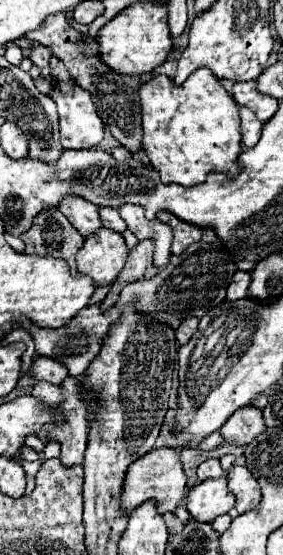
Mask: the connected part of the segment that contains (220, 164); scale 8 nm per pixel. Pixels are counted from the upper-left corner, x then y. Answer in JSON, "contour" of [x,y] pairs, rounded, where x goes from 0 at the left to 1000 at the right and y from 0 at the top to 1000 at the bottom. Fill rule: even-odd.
{"contour":[[[700,123],[686,133],[664,137],[664,144],[643,155],[615,155],[615,148],[587,137],[551,137],[537,141],[523,151],[495,155],[495,187],[502,187],[502,234],[509,234],[509,274],[530,285],[537,303],[565,314],[580,332],[643,332],[643,335],[686,335],[728,324],[728,317],[742,310],[784,310],[806,321],[827,321],[834,310],[848,306],[841,299],[841,281],[855,274],[855,238],[848,238],[848,216],[841,216],[841,187],[820,180],[820,173],[784,159],[784,151],[770,148],[770,141],[756,141],[756,133],[735,123]]]}

